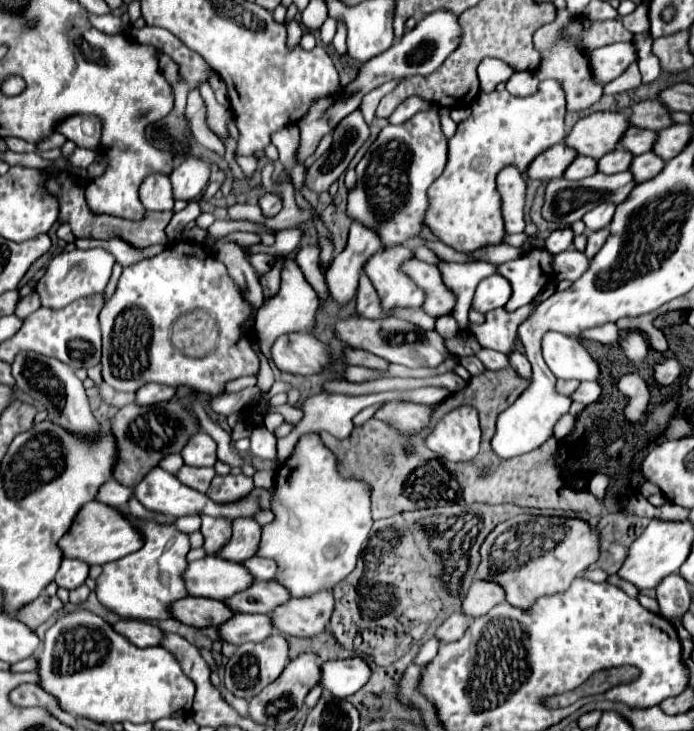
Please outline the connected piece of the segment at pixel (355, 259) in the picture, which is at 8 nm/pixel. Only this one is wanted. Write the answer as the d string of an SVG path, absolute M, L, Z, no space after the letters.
M353 222L347 248L333 260L325 274L329 292L341 306L345 306L355 296L363 264L373 252L377 252L375 232L371 232L371 228L363 228L359 222Z

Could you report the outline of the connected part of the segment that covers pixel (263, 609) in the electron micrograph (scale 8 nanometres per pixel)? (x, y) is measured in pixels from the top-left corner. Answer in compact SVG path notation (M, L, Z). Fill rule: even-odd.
M255 580L251 588L245 588L243 592L229 596L225 604L237 614L267 614L273 612L279 604L287 602L289 598L289 592L275 580Z

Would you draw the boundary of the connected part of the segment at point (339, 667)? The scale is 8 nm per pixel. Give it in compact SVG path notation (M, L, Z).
M347 658L347 660L329 660L321 664L321 688L329 696L345 698L355 694L371 676L369 666L363 658Z

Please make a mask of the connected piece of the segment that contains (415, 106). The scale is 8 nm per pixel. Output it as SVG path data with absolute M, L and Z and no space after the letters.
M411 96L411 98L407 98L407 100L391 114L389 122L391 122L391 124L401 124L401 122L409 120L413 114L417 114L419 110L427 110L429 106L431 106L429 102L425 102L425 100L417 98L417 96Z

